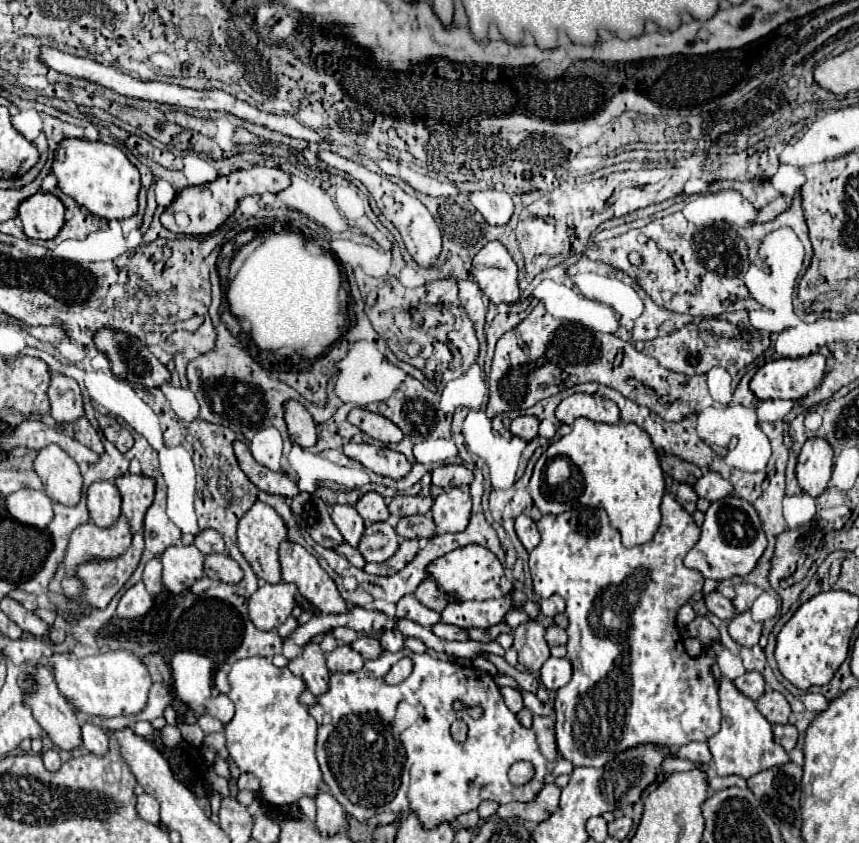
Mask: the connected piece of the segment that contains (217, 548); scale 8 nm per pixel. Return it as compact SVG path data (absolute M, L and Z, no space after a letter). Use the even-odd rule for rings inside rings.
M203 530L199 536L195 536L195 546L203 552L203 554L211 554L211 552L225 552L225 544L219 532L215 530Z

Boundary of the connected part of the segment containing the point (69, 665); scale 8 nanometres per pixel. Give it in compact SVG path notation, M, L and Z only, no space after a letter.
M115 650L107 654L95 654L77 658L75 654L53 654L45 660L55 672L55 682L61 694L83 714L89 716L133 716L139 714L147 704L147 694L151 688L151 676L145 664L131 650Z

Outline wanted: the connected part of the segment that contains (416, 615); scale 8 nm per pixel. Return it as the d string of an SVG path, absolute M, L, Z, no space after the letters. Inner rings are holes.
M411 594L409 596L403 596L399 602L397 602L397 612L395 612L397 618L411 618L413 622L421 624L421 626L433 626L439 622L439 612L433 612L429 608L425 608L419 600L415 600Z

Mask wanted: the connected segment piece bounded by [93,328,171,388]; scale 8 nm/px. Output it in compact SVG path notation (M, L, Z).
M99 328L93 342L109 358L115 376L145 388L159 388L163 382L169 382L169 370L139 338L113 328Z

